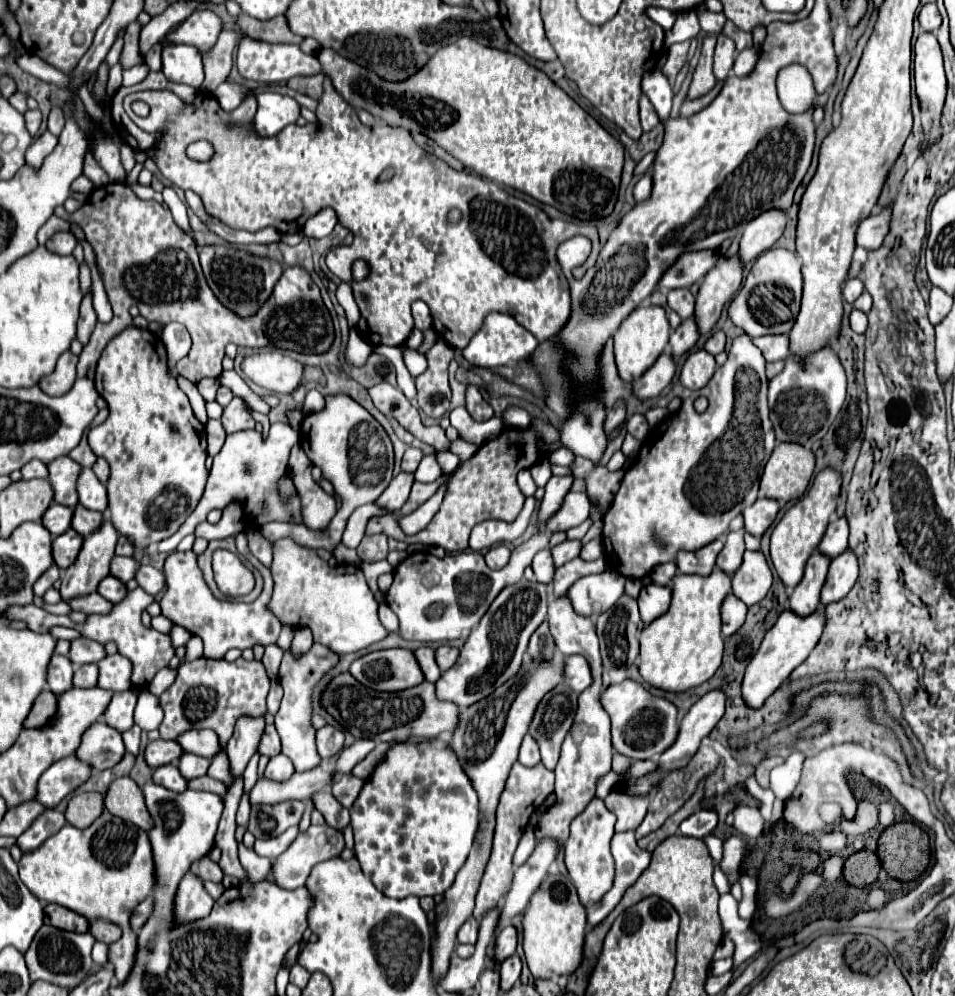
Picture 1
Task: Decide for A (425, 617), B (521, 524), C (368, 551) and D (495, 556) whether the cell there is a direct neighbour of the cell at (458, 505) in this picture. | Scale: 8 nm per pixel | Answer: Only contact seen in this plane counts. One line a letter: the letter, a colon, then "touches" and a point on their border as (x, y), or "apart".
A: touches (458, 551)
B: touches (495, 519)
C: touches (378, 533)
D: apart

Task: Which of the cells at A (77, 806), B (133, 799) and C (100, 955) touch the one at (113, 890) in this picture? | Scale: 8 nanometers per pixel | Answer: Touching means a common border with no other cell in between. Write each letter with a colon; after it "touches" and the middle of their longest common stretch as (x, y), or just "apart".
A: touches (88, 825)
B: touches (126, 820)
C: touches (107, 954)

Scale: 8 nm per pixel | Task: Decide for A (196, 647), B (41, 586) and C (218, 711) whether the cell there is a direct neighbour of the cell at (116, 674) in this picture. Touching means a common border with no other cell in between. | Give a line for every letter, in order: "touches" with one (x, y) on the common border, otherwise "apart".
A: apart
B: apart
C: apart

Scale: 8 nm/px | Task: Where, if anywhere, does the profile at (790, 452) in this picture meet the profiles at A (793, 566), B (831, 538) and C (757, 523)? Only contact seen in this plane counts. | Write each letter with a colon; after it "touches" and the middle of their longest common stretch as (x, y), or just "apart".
A: touches (807, 489)
B: apart
C: touches (772, 498)

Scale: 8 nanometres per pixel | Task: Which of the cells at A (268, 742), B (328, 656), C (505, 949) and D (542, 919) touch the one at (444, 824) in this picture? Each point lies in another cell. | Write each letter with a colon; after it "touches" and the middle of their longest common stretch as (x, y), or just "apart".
A: apart
B: apart
C: apart
D: apart

